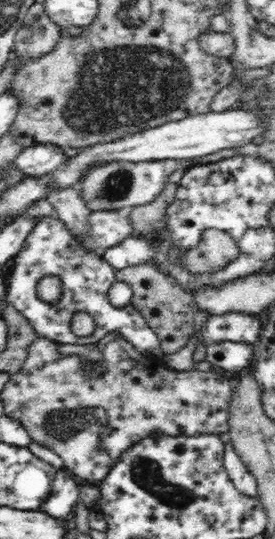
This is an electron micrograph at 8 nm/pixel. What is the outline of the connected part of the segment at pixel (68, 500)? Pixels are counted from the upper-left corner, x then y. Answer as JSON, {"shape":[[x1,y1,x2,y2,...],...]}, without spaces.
{"shape":[[59,468,56,470,50,493,47,502,45,502,44,512,59,520,64,519,75,510,80,502,79,484,77,484,76,477,67,469]]}

